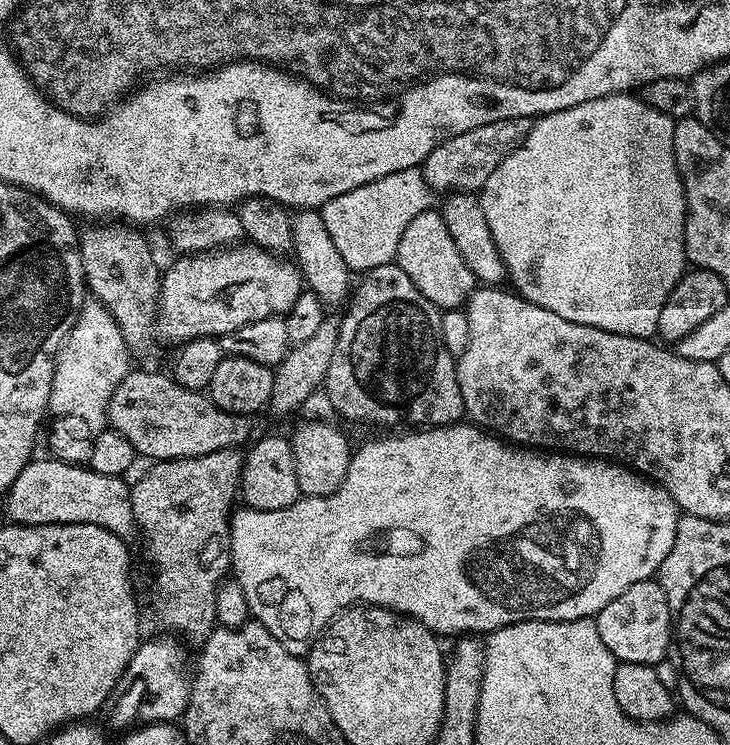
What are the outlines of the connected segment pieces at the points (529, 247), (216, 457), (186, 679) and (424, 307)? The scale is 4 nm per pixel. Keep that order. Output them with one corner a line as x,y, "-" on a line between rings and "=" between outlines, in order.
621,94
617,97
596,98
590,102
582,102
578,106
570,106
566,110
552,112
548,116
539,117
533,123
530,134
507,156
499,166
486,178
483,188
478,193
482,206
482,214
486,214
486,222
490,226
490,234
494,234
494,242
504,259
508,271
507,279
512,280
511,287
525,300
534,306
542,306
546,310
554,310
566,322
578,322
582,326
594,326
598,330
610,330
614,334
642,336
652,338
657,335
658,314
660,308
666,306
666,298
670,298
670,290
679,282
686,271
684,254
684,187
680,181
680,171
674,158
674,126
676,120
667,116
654,106
650,106
636,94
=
234,447
181,460
161,460
153,463
152,469
130,488
136,527
139,535
144,535
144,544
156,567
156,616
169,633
185,641
193,640
196,646
203,645
204,639
218,627
216,603
220,585
232,567
231,519
240,491
244,457
245,453
=
175,635
165,637
165,640
145,639
141,642
136,647
134,658
130,658
130,666
126,666
124,676
116,684
117,697
132,696
132,716
140,726
179,721
190,702
192,680
185,645
=
393,262
372,268
369,272
363,273
364,280
355,285
350,296
350,303
347,305
348,313
340,320
340,333
338,334
338,346
334,350
334,358
330,358
330,370
326,370
322,388
328,391
328,400
332,408
340,416
348,420
377,420
380,424
408,424
404,426
447,426
455,424
465,415
464,403
462,402
462,390
458,390
458,378
456,377
456,360
444,349
442,342
442,326
440,318
441,309
434,307
425,296
410,282
410,274
402,270
400,265

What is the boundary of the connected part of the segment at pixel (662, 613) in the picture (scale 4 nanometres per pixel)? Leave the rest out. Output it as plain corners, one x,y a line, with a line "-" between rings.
653,578
634,582
630,590
618,594
596,617
598,634
602,634
602,642
606,642
606,650
621,664
660,663
669,655
672,639
672,615
668,599
659,579

